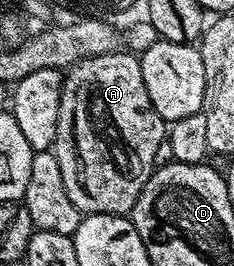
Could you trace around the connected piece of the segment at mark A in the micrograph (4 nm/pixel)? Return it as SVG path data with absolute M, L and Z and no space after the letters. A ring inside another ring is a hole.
M115 51L84 59L70 66L62 82L56 139L59 144L58 162L67 177L68 196L83 215L129 214L136 199L140 199L140 191L144 191L148 179L154 174L156 150L159 149L160 143L166 140L168 132L167 122L163 121L156 107L152 107L152 99L148 99L148 87L144 87L141 60L130 51L123 52Z

